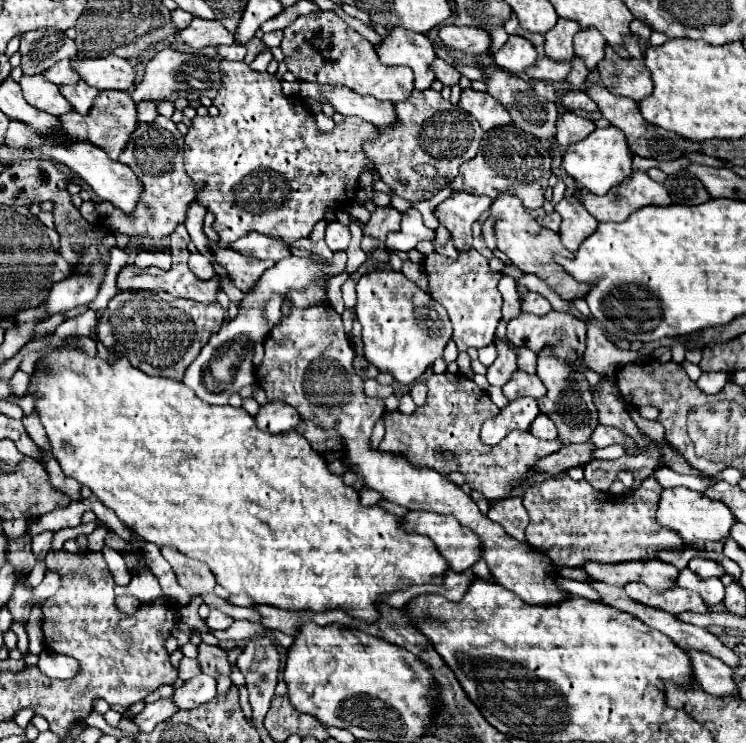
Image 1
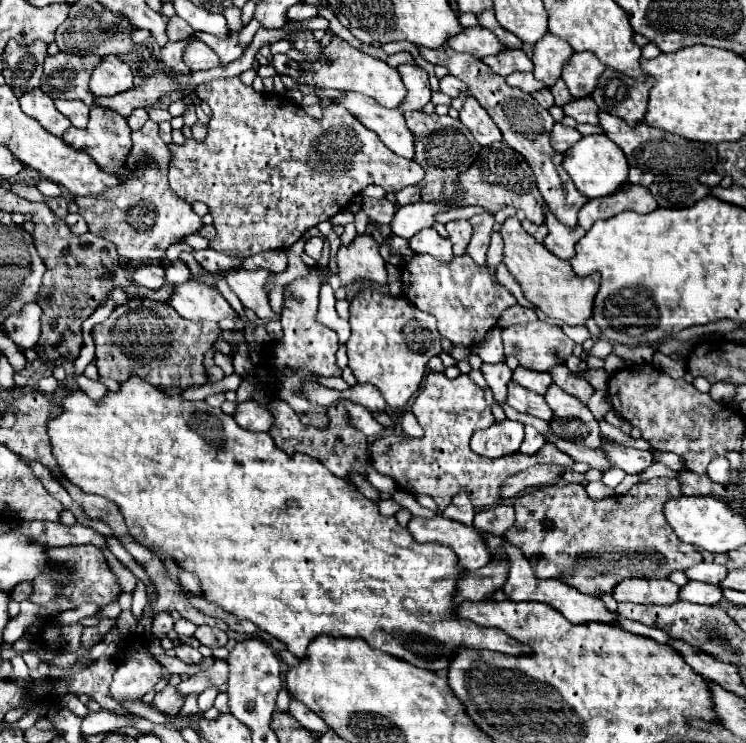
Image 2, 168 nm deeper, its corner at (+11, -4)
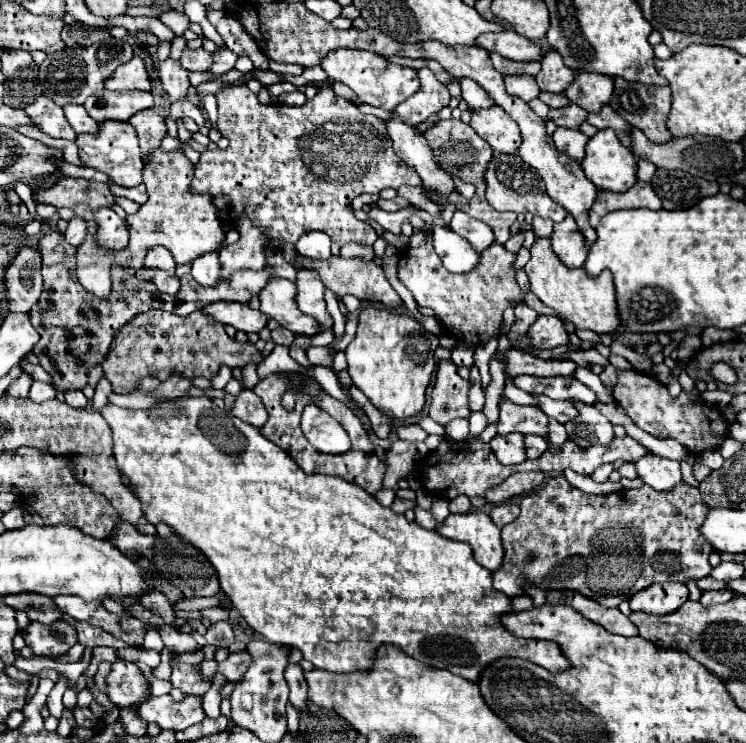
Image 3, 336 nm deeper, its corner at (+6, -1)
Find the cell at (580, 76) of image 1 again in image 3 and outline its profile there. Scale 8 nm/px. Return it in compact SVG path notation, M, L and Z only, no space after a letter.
M570 104L566 108L560 108L560 110L550 110L548 118L550 122L554 122L556 126L566 126L566 128L578 128L584 120L586 120L588 112L578 108L576 104Z

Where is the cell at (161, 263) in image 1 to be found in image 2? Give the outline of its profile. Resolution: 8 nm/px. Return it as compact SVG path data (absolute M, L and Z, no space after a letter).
M137 265L133 269L133 281L145 285L147 289L161 289L165 285L165 271L161 265Z

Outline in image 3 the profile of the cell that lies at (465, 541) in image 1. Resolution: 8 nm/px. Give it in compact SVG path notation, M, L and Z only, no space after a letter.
M472 510L468 514L450 514L446 522L438 524L438 532L450 540L470 544L476 562L484 568L494 572L502 566L504 548L500 528L486 512Z

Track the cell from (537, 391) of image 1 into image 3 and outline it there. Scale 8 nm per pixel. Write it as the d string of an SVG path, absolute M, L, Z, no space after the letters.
M536 396L540 410L552 418L556 418L560 424L566 424L570 420L574 420L574 416L578 414L578 410L574 408L574 402L568 400L552 400L548 396Z

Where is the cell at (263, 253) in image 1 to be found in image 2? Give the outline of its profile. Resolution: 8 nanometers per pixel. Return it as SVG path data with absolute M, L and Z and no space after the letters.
M211 247L195 251L193 257L211 273L221 273L221 271L227 271L227 269L237 269L243 263L241 257L237 257L237 255L221 255L221 251L213 251Z

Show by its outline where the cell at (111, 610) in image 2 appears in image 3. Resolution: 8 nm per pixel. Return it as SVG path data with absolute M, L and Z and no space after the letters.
M60 674L60 682L52 688L50 696L48 696L48 708L50 708L50 714L60 718L62 712L64 712L64 706L62 706L62 694L66 692L66 676Z

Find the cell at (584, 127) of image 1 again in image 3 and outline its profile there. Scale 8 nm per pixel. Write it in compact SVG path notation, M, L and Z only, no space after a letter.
M556 128L554 136L554 146L560 150L560 152L566 152L572 160L582 160L584 156L584 150L586 150L586 142L588 142L588 136L584 136L580 130L570 130L570 128Z

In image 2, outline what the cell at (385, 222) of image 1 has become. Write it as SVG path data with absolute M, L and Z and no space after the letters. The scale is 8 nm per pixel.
M357 235L349 245L341 245L337 251L337 265L341 283L353 283L357 279L375 281L379 285L387 283L385 261L379 255L379 243L373 235Z

